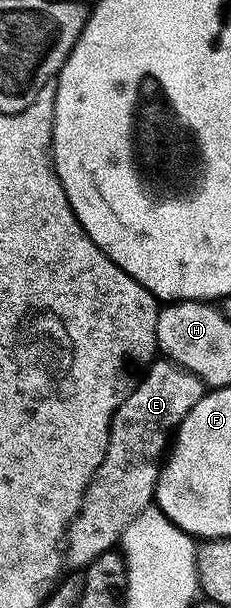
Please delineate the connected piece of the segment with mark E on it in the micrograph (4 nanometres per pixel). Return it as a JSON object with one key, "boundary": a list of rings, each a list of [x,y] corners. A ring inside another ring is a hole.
{"boundary":[[[166,358],[152,360],[142,376],[115,412],[105,458],[83,495],[79,513],[67,527],[65,560],[75,567],[72,569],[86,569],[93,558],[112,551],[122,541],[125,526],[129,526],[141,510],[152,507],[161,461],[168,451],[169,441],[189,410],[193,410],[205,394],[203,381]]]}

